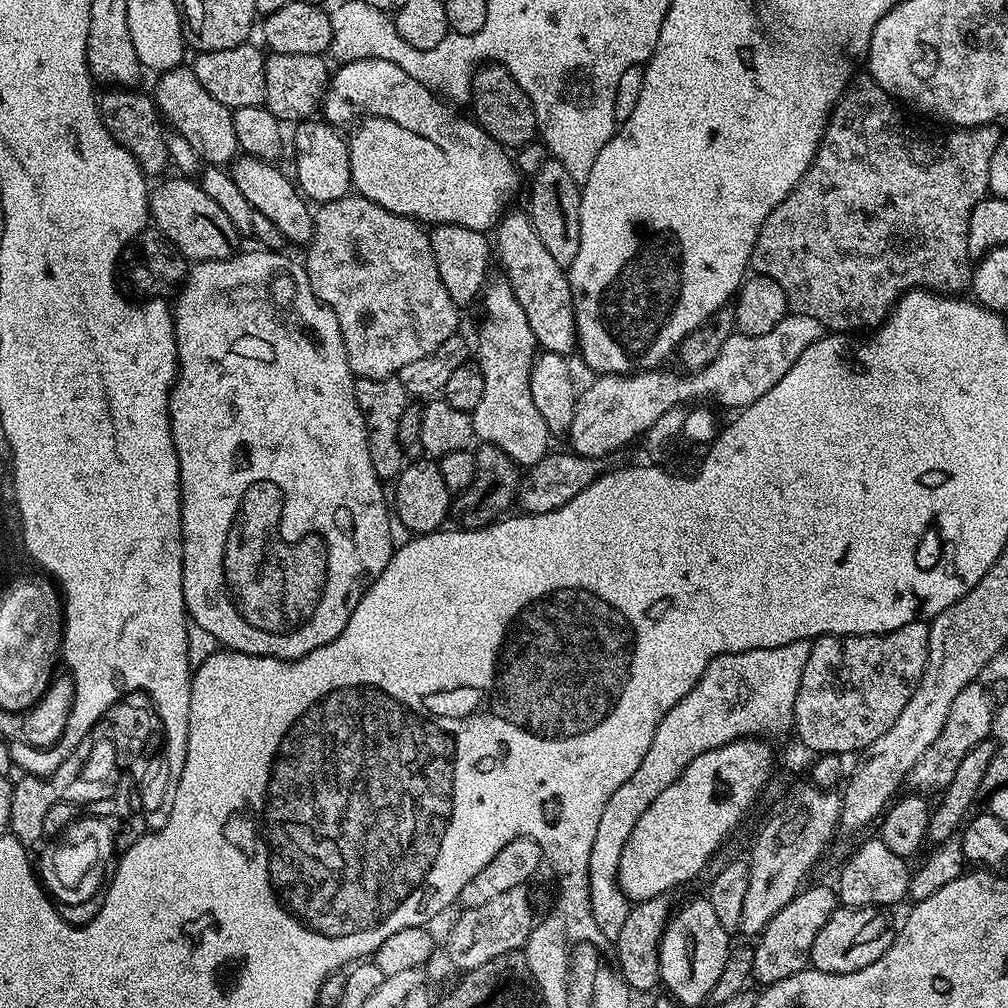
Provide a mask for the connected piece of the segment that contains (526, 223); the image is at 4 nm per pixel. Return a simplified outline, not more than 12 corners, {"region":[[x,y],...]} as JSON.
{"region":[[505,211],[495,255],[537,345],[578,348],[568,273],[529,213]]}

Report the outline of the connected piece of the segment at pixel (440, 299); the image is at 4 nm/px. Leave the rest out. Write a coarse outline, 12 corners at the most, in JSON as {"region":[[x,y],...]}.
{"region":[[359,194],[315,209],[310,286],[350,370],[457,335],[429,233]]}

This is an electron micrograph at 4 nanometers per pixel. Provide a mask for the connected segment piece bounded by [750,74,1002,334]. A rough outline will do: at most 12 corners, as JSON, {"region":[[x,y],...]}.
{"region":[[873,76],[753,273],[825,330],[972,283],[995,123],[927,132]]}

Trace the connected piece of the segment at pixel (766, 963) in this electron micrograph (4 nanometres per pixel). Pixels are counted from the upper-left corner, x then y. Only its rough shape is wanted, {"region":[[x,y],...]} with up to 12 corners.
{"region":[[805,887],[755,941],[761,985],[805,971],[835,887]]}

